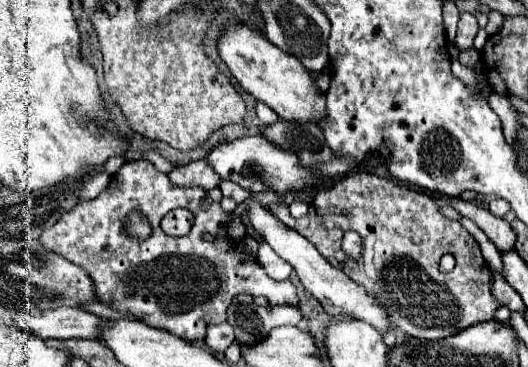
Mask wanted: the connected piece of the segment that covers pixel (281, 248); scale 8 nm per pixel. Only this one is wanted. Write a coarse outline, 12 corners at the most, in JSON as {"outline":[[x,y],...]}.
{"outline":[[257,200],[245,204],[253,236],[293,266],[331,316],[389,328],[361,286]]}

